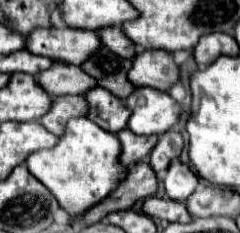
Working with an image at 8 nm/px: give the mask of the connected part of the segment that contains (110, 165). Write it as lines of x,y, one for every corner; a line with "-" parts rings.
84,117
70,119
54,147
30,153
30,157
26,157
26,167
42,185
50,189
50,193
58,199
66,213
80,215
116,189
124,173
124,167
120,167
118,163
118,155
118,137
100,129
94,121

